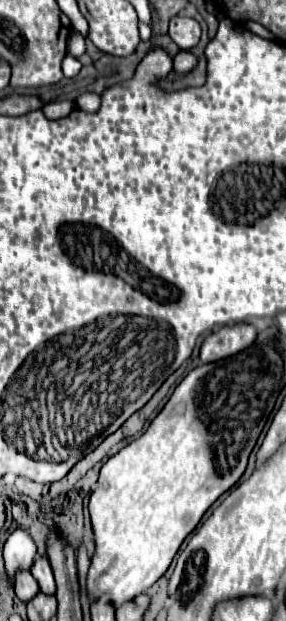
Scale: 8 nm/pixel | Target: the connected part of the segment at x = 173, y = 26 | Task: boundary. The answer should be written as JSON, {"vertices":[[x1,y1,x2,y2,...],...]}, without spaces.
{"vertices":[[174,17,170,21,170,39,180,47,180,49,192,49,200,41,200,23,190,17]]}

